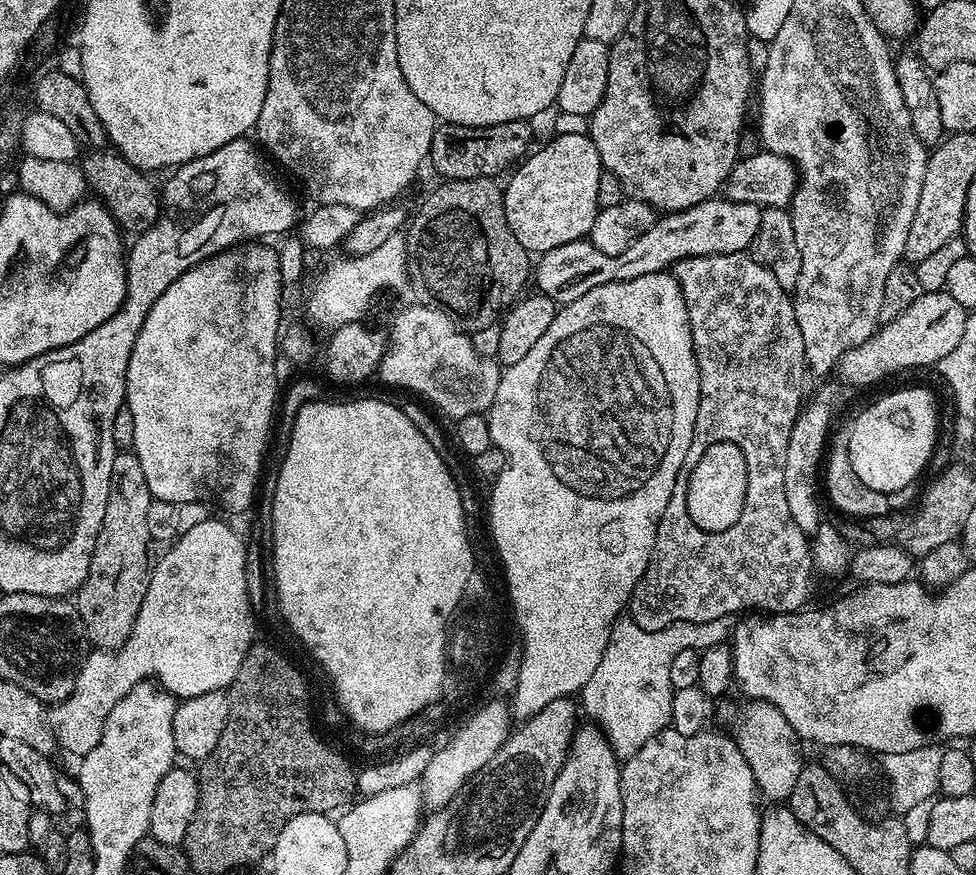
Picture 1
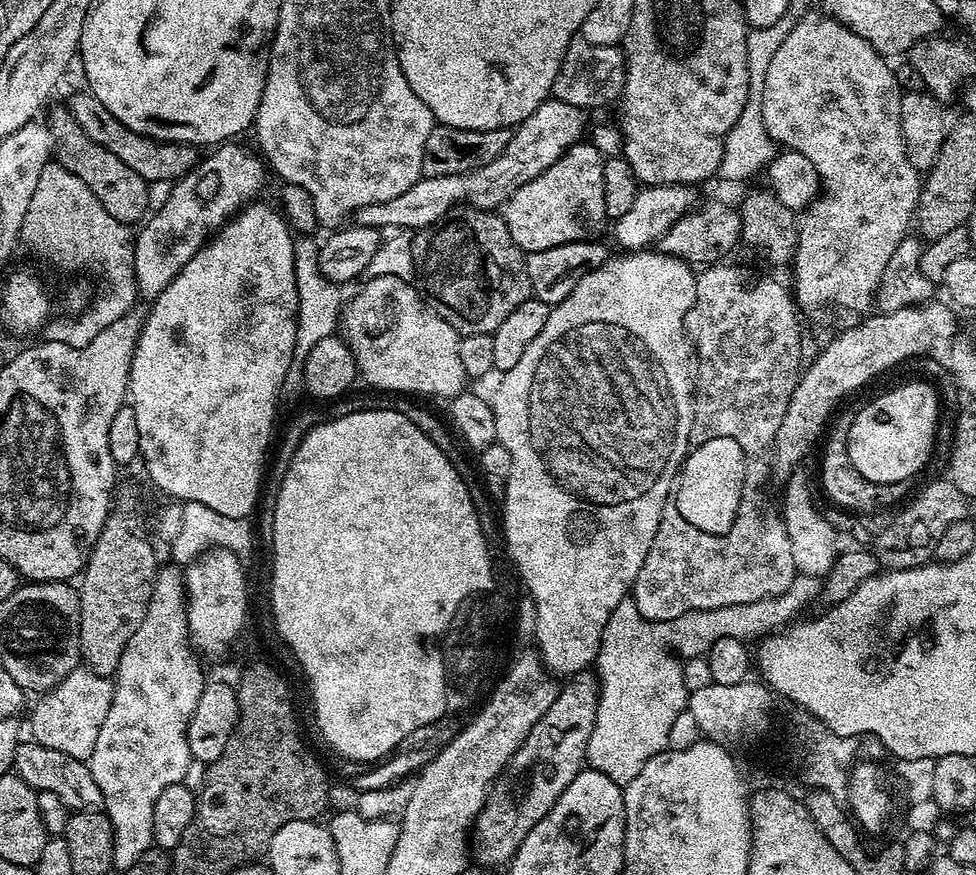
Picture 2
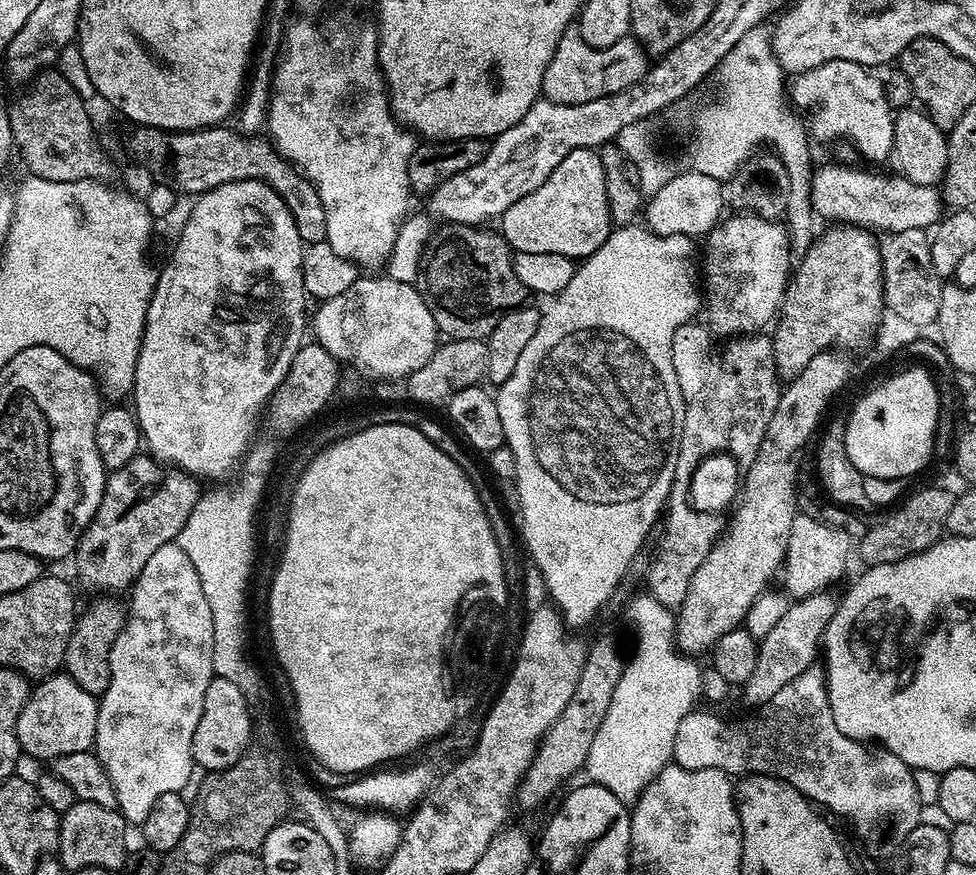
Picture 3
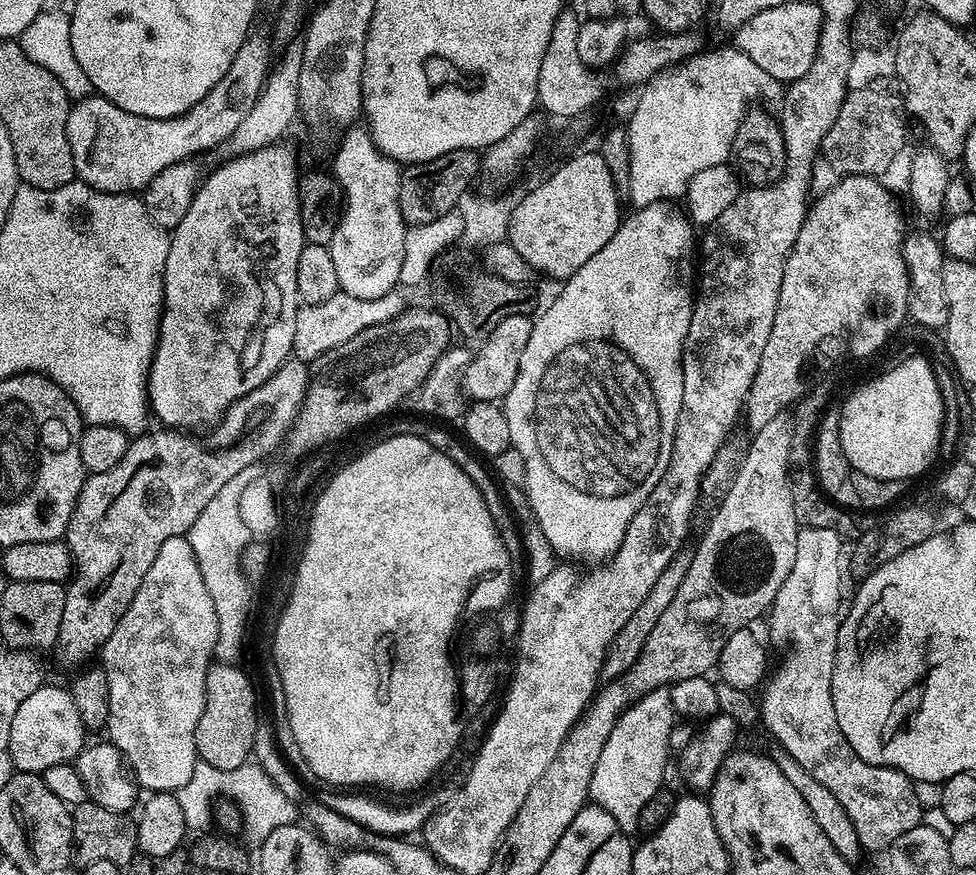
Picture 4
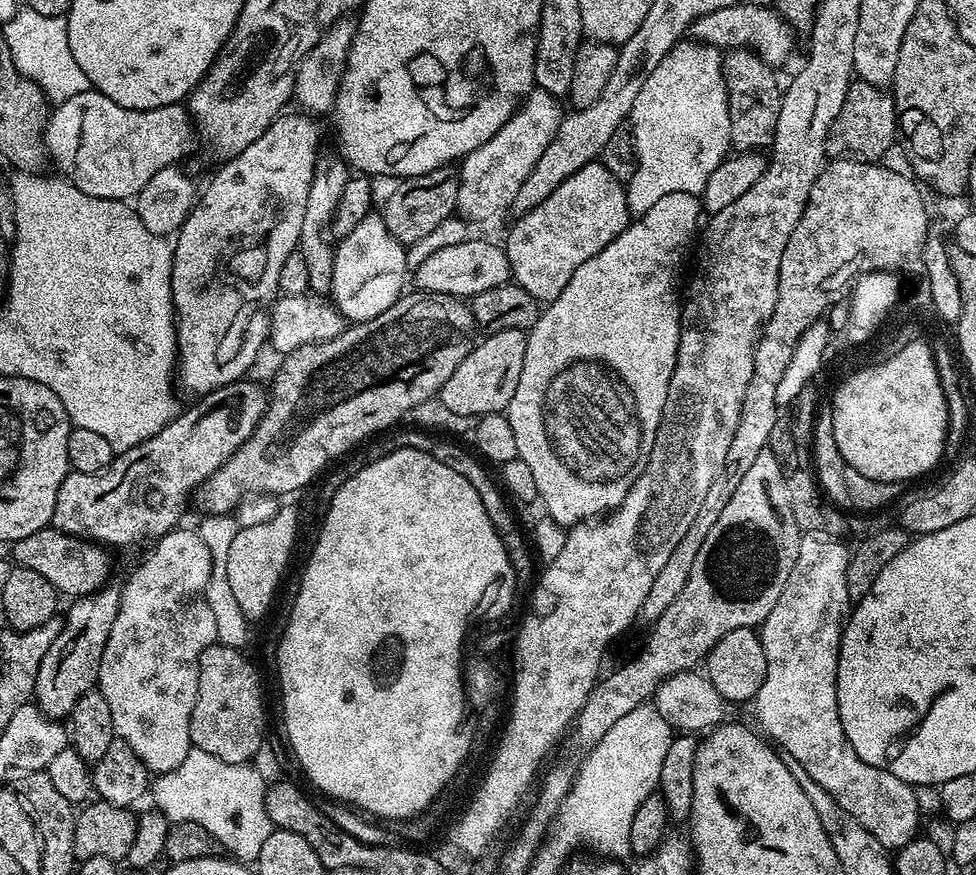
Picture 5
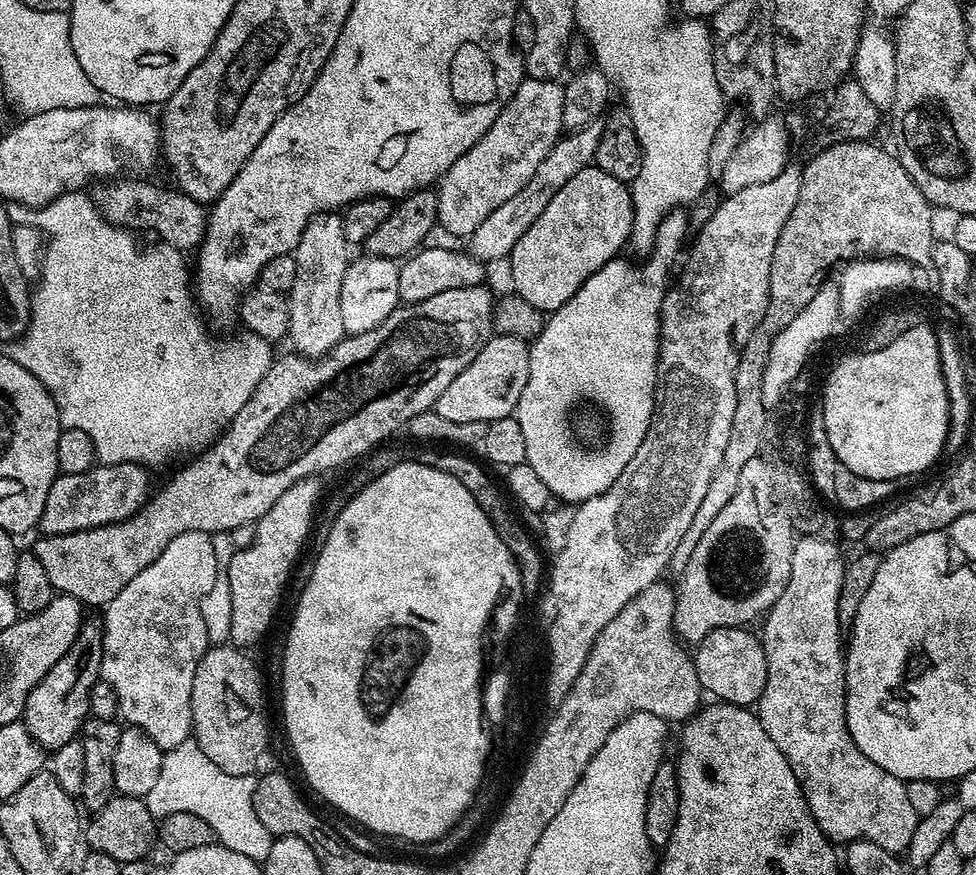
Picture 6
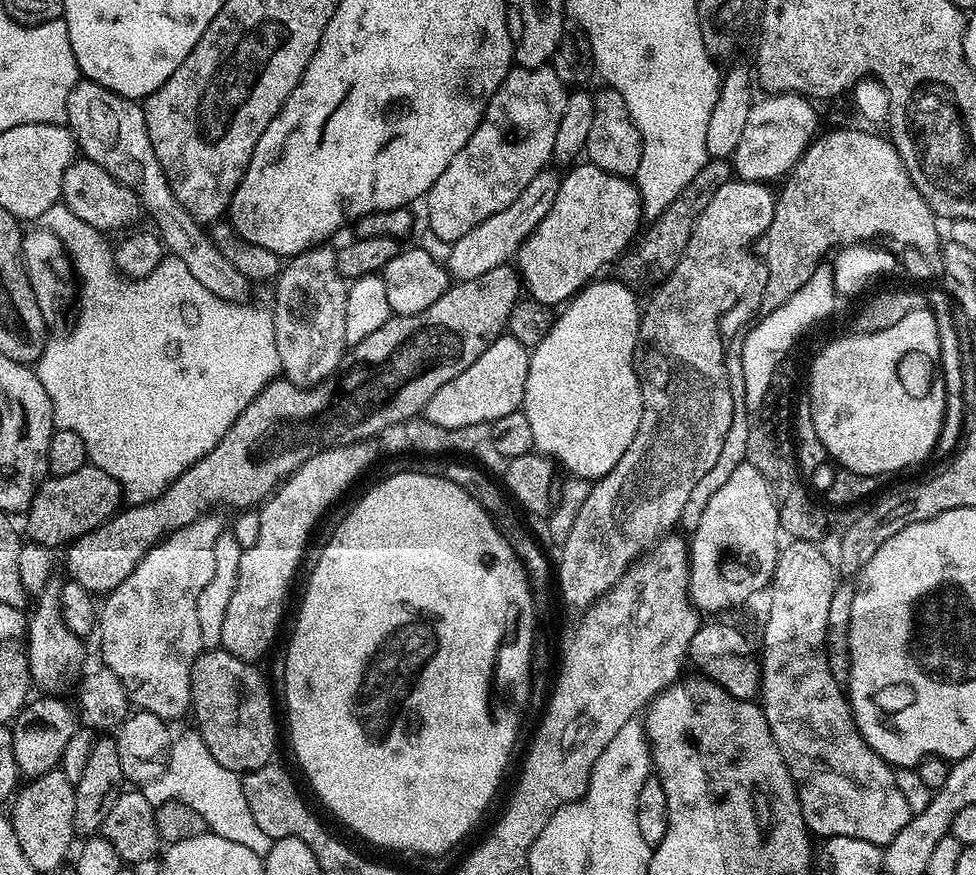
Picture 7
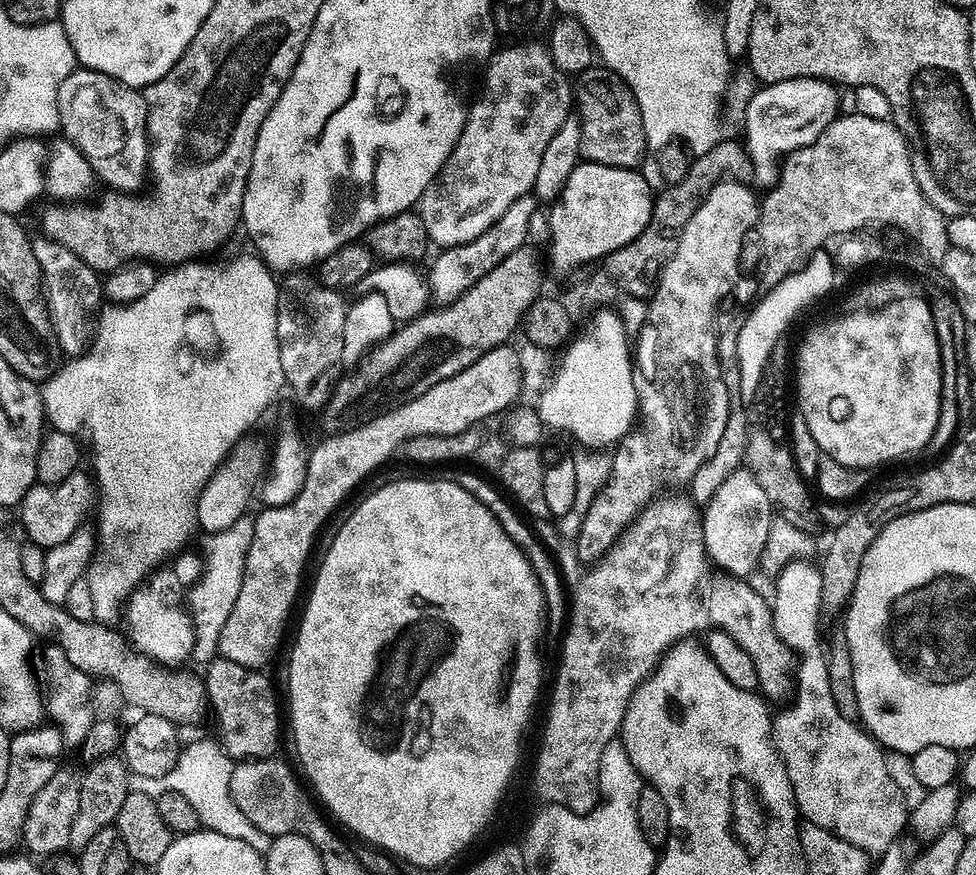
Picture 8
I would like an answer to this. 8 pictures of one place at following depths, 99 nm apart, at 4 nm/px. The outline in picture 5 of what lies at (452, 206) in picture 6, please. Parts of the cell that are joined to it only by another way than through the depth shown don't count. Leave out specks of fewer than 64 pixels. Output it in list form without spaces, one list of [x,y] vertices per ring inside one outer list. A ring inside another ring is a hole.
[[[529,92],[490,142],[482,142],[478,150],[459,161],[456,212],[465,221],[488,220],[503,208],[512,208],[518,190],[522,190],[522,182],[530,178],[530,170],[538,166],[538,158],[542,158],[546,146],[550,146],[554,134],[558,134],[558,126],[566,115],[560,104],[561,101],[549,92]]]

